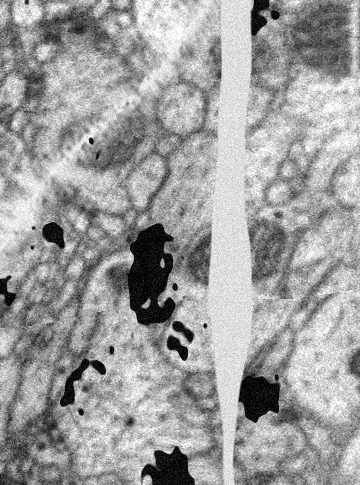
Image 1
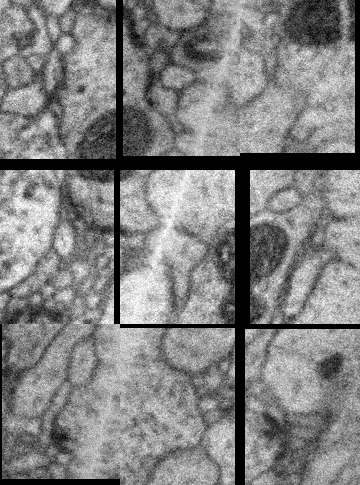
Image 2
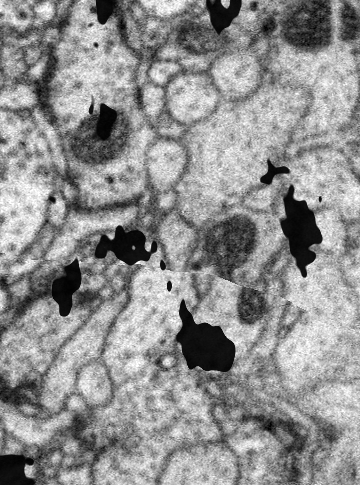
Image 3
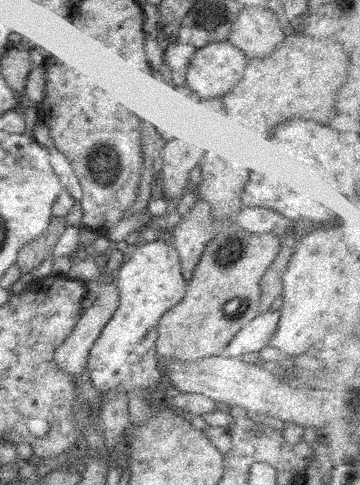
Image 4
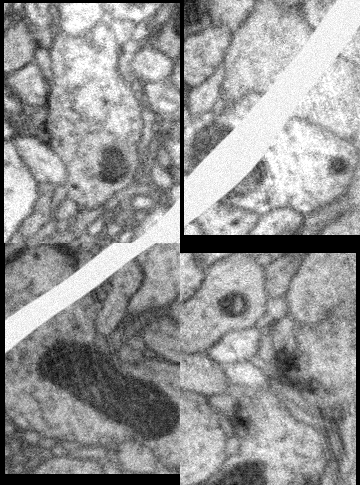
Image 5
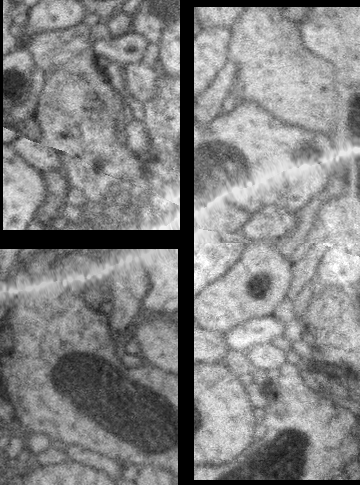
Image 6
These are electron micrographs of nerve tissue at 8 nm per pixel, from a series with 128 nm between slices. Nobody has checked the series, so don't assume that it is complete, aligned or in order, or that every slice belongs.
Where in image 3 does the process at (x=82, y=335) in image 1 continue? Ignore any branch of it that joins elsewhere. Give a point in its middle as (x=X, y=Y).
(x=94, y=385)

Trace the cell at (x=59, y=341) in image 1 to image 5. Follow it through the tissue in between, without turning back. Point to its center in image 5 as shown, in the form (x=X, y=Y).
(x=127, y=276)

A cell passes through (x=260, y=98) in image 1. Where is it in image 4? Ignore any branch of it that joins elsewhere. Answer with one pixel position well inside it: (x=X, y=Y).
(x=256, y=31)

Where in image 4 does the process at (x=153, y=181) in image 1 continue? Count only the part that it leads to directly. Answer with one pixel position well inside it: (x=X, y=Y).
(x=182, y=154)

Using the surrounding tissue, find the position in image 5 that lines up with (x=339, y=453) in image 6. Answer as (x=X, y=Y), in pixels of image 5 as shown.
(x=310, y=474)

